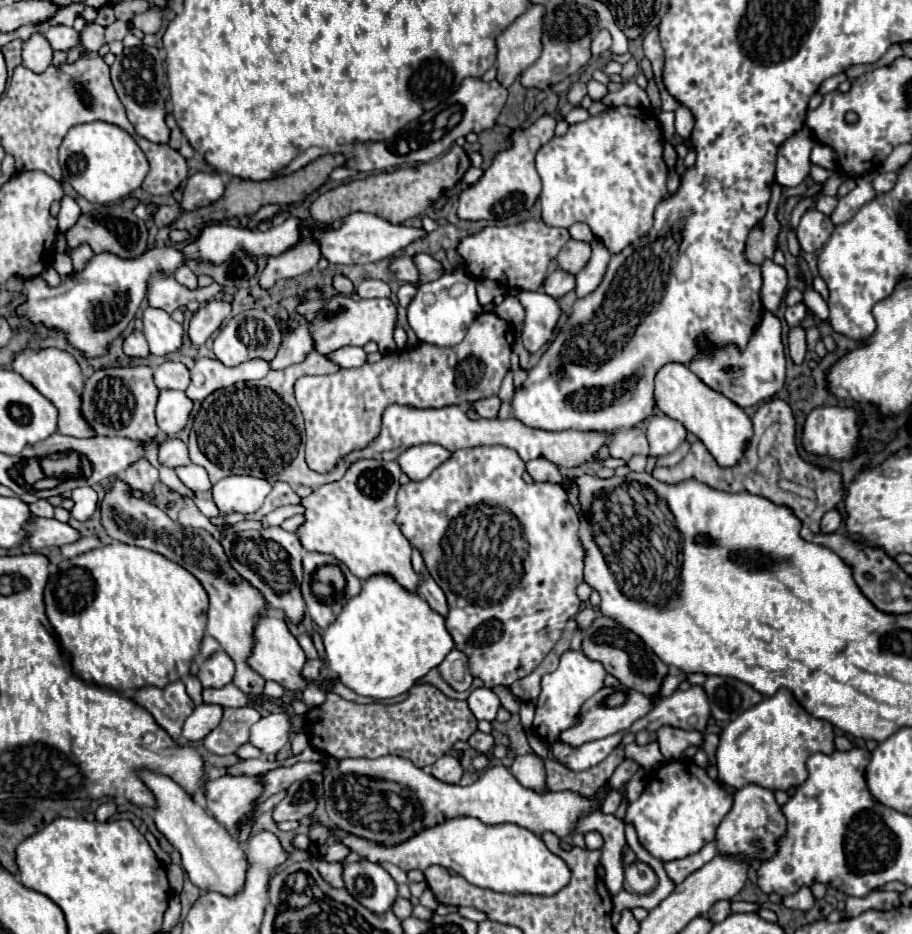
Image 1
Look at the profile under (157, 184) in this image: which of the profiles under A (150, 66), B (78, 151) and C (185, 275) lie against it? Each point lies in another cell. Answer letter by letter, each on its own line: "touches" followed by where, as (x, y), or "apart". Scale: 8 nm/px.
A: touches (150, 140)
B: touches (146, 159)
C: apart

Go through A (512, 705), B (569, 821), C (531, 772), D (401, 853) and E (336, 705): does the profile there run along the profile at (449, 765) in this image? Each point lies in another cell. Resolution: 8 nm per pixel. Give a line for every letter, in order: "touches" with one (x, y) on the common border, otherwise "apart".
A: apart
B: touches (439, 778)
C: apart
D: apart
E: touches (437, 758)

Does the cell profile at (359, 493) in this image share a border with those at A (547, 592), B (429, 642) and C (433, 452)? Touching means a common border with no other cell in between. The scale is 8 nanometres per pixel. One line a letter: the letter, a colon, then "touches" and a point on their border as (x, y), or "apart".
A: touches (396, 516)
B: touches (394, 578)
C: touches (399, 465)

